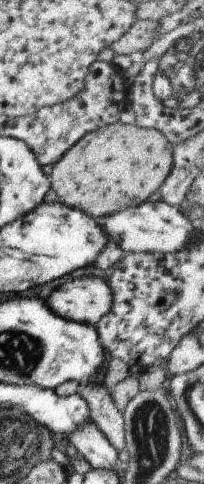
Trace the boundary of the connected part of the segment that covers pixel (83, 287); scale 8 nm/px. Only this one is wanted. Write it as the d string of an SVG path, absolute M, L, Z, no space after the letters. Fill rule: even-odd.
M83 276L72 281L67 281L65 284L57 287L51 292L49 299L45 299L45 301L49 309L57 316L68 319L69 321L86 323L96 327L97 323L101 321L101 317L109 313L114 296L111 293L109 284L102 278Z

